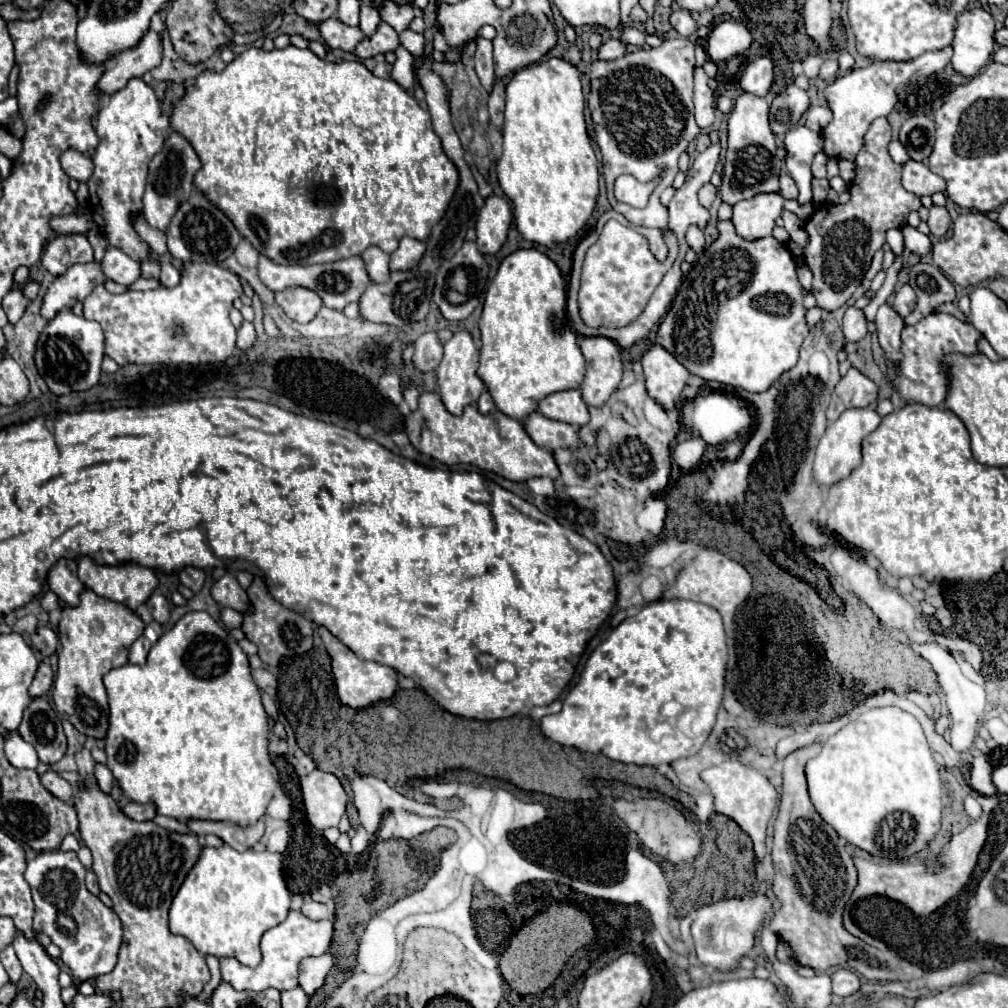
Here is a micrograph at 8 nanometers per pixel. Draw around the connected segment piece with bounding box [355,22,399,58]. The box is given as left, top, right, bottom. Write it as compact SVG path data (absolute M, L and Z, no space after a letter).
M381 22L377 32L373 36L367 36L355 50L355 54L359 58L373 58L377 54L385 54L385 52L391 52L399 46L399 34L387 24L387 22Z

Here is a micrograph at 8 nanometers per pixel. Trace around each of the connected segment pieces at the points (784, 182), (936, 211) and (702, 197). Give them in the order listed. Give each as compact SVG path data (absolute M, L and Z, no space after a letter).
M781 174L781 194L785 198L797 198L797 186L795 186L795 180L789 176L789 174Z
M933 204L933 206L929 208L929 220L927 220L927 224L929 224L931 234L933 234L935 238L945 236L947 230L949 230L949 224L951 224L951 216L949 216L947 208Z
M705 184L705 186L699 190L699 204L705 206L705 208L711 208L715 194L717 194L717 188L715 188L713 184Z

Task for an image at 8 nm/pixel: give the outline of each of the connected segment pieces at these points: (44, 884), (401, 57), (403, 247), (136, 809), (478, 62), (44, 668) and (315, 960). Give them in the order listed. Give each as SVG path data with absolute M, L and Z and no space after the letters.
M51 850L51 852L41 852L37 854L35 860L27 864L25 870L25 880L31 886L33 892L33 902L35 902L35 916L33 916L33 930L35 934L47 934L53 944L61 948L61 960L69 970L73 972L75 980L89 980L93 976L107 974L115 968L117 964L117 954L121 948L123 940L123 928L119 916L107 908L95 894L91 894L85 888L85 866L77 860L75 852L61 852L61 850Z
M399 46L395 50L395 56L397 56L397 60L393 64L391 78L397 84L401 84L405 90L413 92L415 90L415 82L417 82L415 80L415 56L409 50L405 50L403 46Z
M405 236L399 242L399 248L391 254L389 268L391 270L411 270L411 268L415 268L419 264L423 252L425 252L425 242L423 240Z
M129 802L123 808L123 814L129 816L131 820L145 822L145 820L151 820L155 816L155 806L153 804L135 804L135 802Z
M479 36L475 42L477 42L477 52L473 56L475 72L477 72L483 88L487 92L491 92L493 76L495 76L495 72L493 72L493 44L491 44L491 40L487 40L483 36Z
M41 664L37 674L35 674L35 678L33 678L33 684L29 688L29 696L31 698L45 696L49 692L51 684L53 684L53 672L51 672L51 668L47 664Z
M329 952L321 956L307 956L299 964L299 986L311 996L317 988L323 986L327 972L333 966L333 956Z

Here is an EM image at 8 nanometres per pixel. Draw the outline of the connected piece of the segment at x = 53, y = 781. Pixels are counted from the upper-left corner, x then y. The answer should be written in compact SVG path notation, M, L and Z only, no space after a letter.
M47 770L47 772L41 776L41 784L43 784L53 796L57 796L59 800L63 800L63 802L67 802L67 804L73 802L73 788L71 788L71 784L69 784L67 780L63 780L57 772Z

